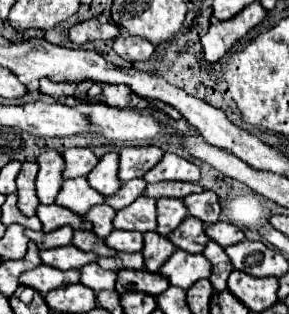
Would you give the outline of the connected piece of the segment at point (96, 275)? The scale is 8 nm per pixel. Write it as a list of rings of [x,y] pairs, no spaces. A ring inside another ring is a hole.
[[[91,262],[91,264],[83,266],[79,272],[81,272],[81,284],[85,284],[87,288],[91,288],[95,292],[99,292],[99,290],[115,290],[117,274],[99,268],[97,262]]]

